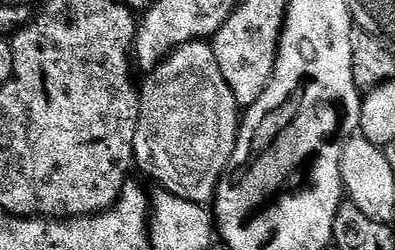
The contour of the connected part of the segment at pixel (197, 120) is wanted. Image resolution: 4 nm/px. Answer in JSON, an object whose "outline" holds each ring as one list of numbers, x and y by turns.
{"outline":[[203,39,178,46,169,57,159,61,153,71,145,74,144,80,146,82,141,82,138,94,140,119,136,123,134,140,137,172,147,173,158,189,166,189,172,195,180,195,180,199,188,199,197,205,209,206,222,173,232,159,240,124,240,106,216,63,213,44]]}

